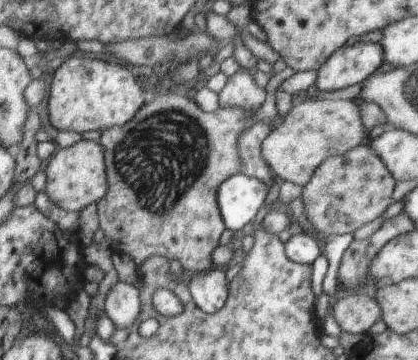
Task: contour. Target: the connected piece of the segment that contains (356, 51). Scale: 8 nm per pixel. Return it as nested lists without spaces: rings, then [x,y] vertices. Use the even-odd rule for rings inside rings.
[[[359,40],[341,47],[321,65],[316,85],[320,91],[337,91],[366,82],[384,62],[385,47],[381,43]]]

